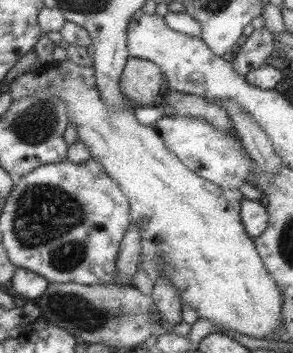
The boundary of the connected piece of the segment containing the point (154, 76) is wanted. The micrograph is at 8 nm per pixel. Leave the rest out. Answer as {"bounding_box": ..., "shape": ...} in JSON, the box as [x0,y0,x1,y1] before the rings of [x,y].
{"bounding_box":[119,57,163,106],"shape":[[[129,57],[120,73],[119,89],[135,106],[158,104],[163,76],[153,62]]]}

